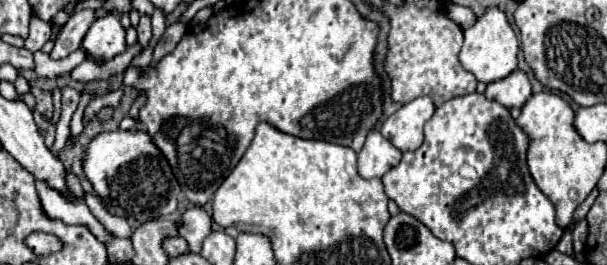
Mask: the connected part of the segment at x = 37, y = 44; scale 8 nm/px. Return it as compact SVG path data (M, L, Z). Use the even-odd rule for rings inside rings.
M33 17L31 19L31 25L29 25L29 37L24 41L24 47L27 47L31 53L35 53L37 49L43 47L43 43L51 37L53 29L49 23L41 21L39 17Z

